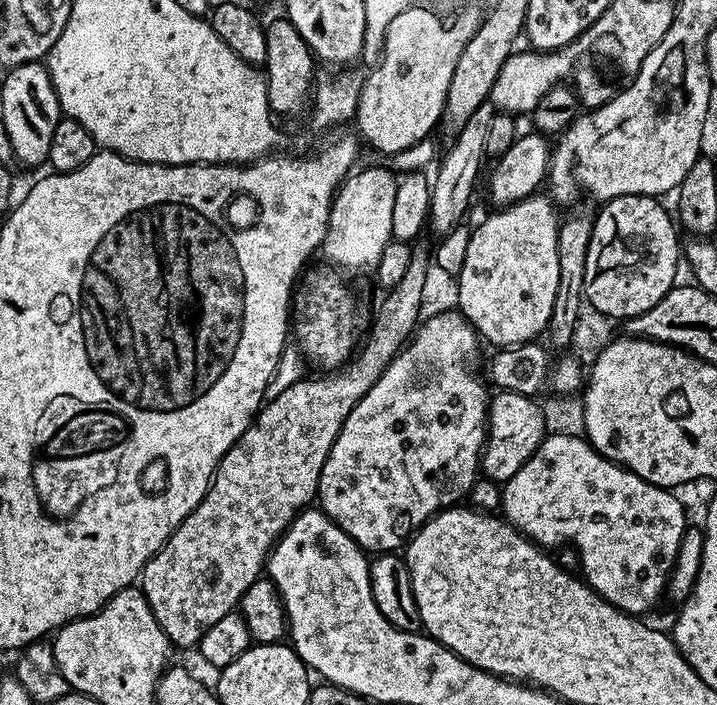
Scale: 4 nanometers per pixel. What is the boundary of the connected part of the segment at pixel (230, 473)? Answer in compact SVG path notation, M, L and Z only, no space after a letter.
M419 244L412 249L412 261L402 282L391 288L385 295L388 297L381 302L372 320L372 329L364 340L364 349L356 357L353 355L342 370L333 374L320 374L324 376L317 380L298 380L278 397L267 401L242 438L238 438L238 442L234 442L234 446L230 446L230 450L221 458L216 475L212 478L212 486L202 502L198 502L194 511L174 530L172 537L149 558L138 584L158 626L162 626L175 647L176 644L180 648L199 645L202 634L206 634L206 630L210 630L218 618L239 605L242 594L246 594L255 580L261 579L273 543L279 540L297 512L304 511L317 499L322 466L350 410L364 397L366 390L378 382L386 366L409 343L412 333L421 323L419 302L430 265L430 248L428 250L426 245Z

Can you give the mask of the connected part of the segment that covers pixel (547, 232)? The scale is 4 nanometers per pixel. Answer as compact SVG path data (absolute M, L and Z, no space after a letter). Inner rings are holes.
M533 194L496 210L480 225L471 229L466 260L458 277L458 311L468 319L485 341L500 344L501 349L531 344L547 329L554 310L554 294L558 294L558 230L557 209L544 194Z

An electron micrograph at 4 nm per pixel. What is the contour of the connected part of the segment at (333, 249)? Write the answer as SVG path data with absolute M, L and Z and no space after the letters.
M387 166L364 168L361 172L353 171L340 185L332 200L328 233L324 235L322 245L322 252L333 260L331 263L337 269L368 273L375 269L378 258L382 258L382 250L386 250L386 246L393 239L391 222L397 185L397 173Z

